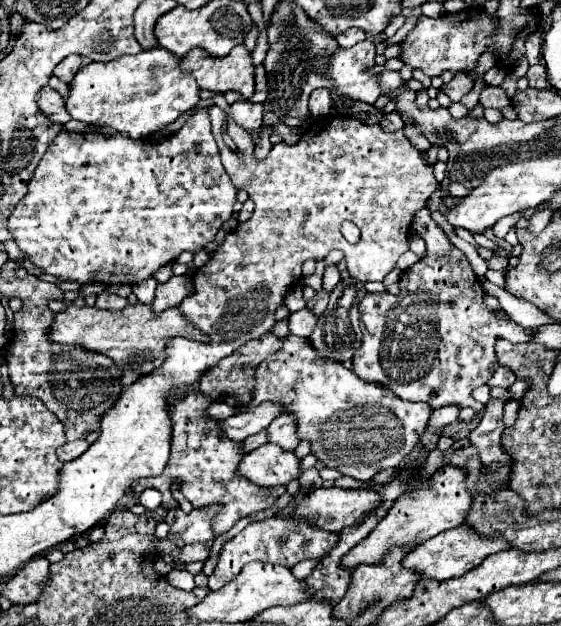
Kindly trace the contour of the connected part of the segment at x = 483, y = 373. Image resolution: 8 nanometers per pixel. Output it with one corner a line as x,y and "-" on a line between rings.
422,208
414,214
412,228
426,242
426,256
412,264
400,276
400,294
392,296
388,292
382,294
366,294
360,302
360,322
362,322
362,344
352,358
352,372
366,382
384,384
396,396
408,402
426,402
430,408
442,406
470,406
478,408
480,404
472,398
472,390
478,384
486,384
494,370
499,366
494,354
494,342
498,338
506,338
508,342
530,342
532,328
524,330
508,316
496,316
496,310
488,310
482,306
482,286
478,276
474,274
468,258
458,250
444,230
430,218
430,210

